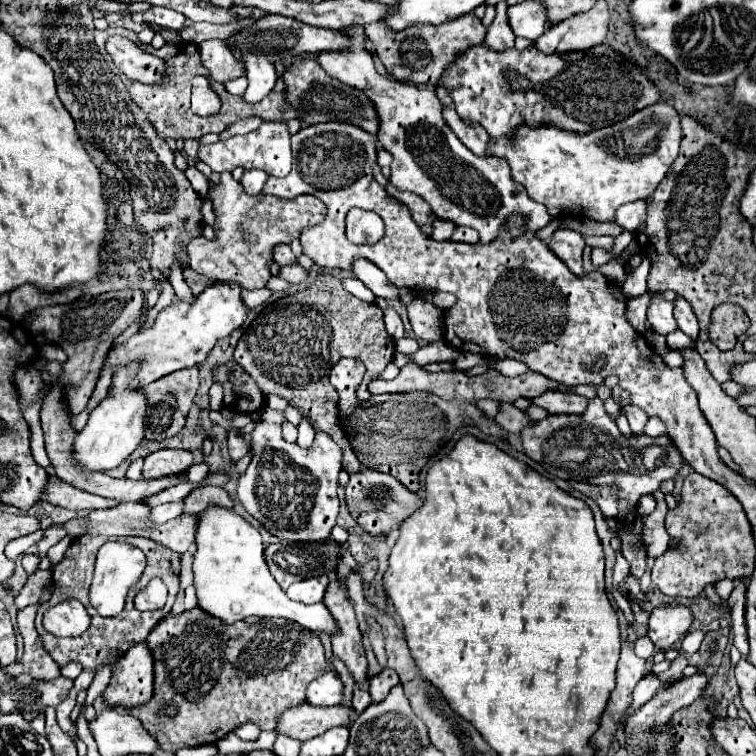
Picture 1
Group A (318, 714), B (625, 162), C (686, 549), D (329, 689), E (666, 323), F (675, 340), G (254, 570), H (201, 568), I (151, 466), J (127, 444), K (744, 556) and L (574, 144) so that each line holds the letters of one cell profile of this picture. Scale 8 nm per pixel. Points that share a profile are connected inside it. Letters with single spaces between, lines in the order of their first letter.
A
B L
C K
D
E
F
G H
I
J

